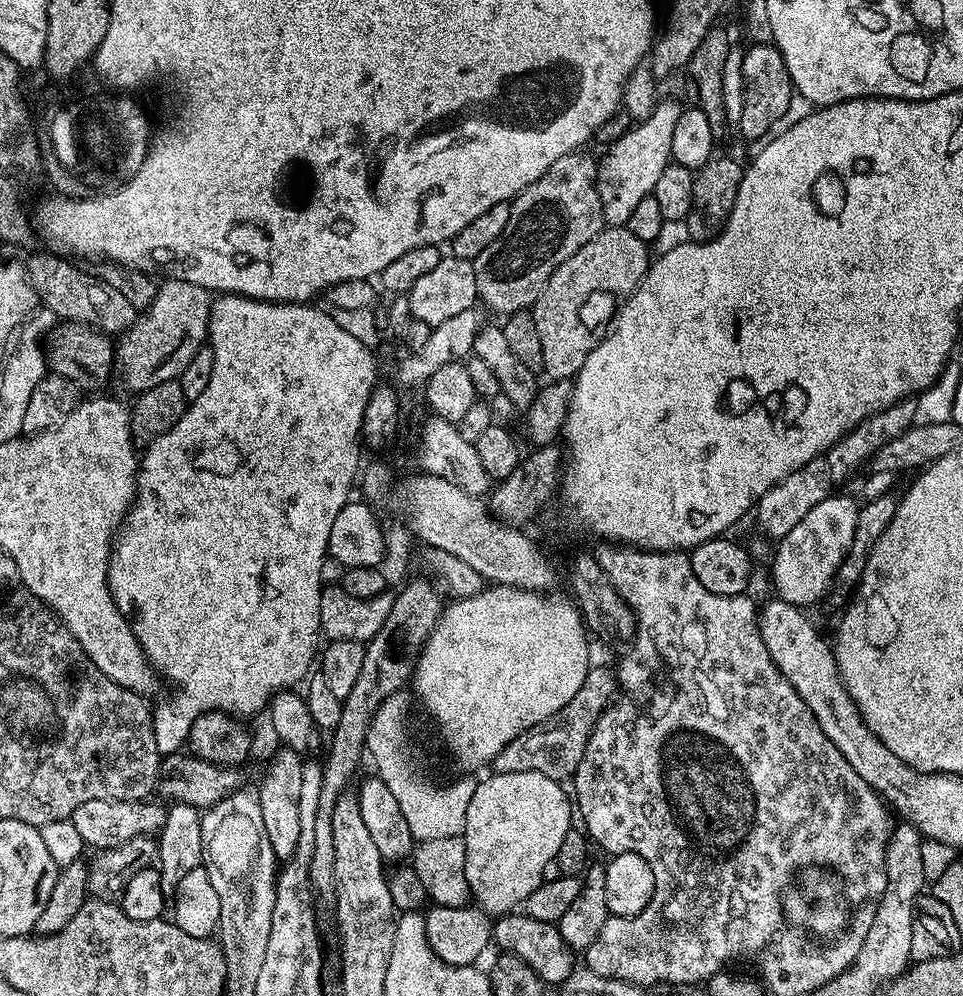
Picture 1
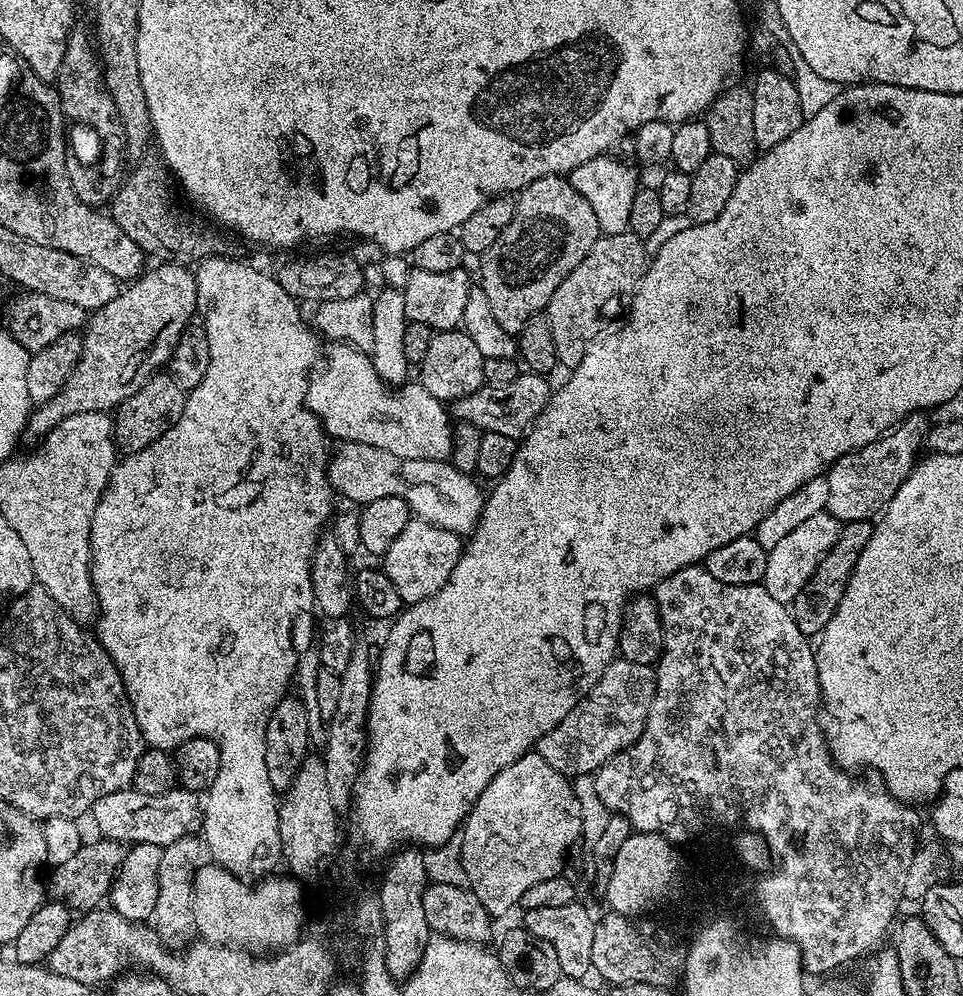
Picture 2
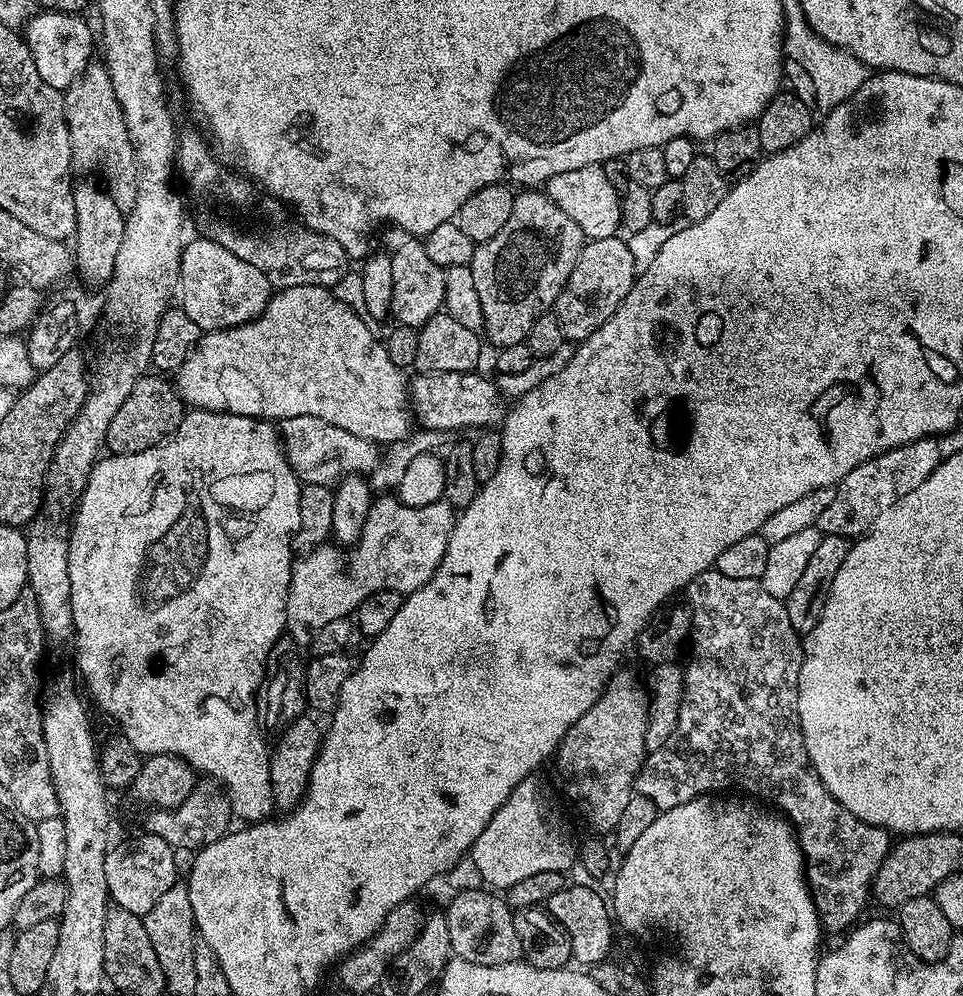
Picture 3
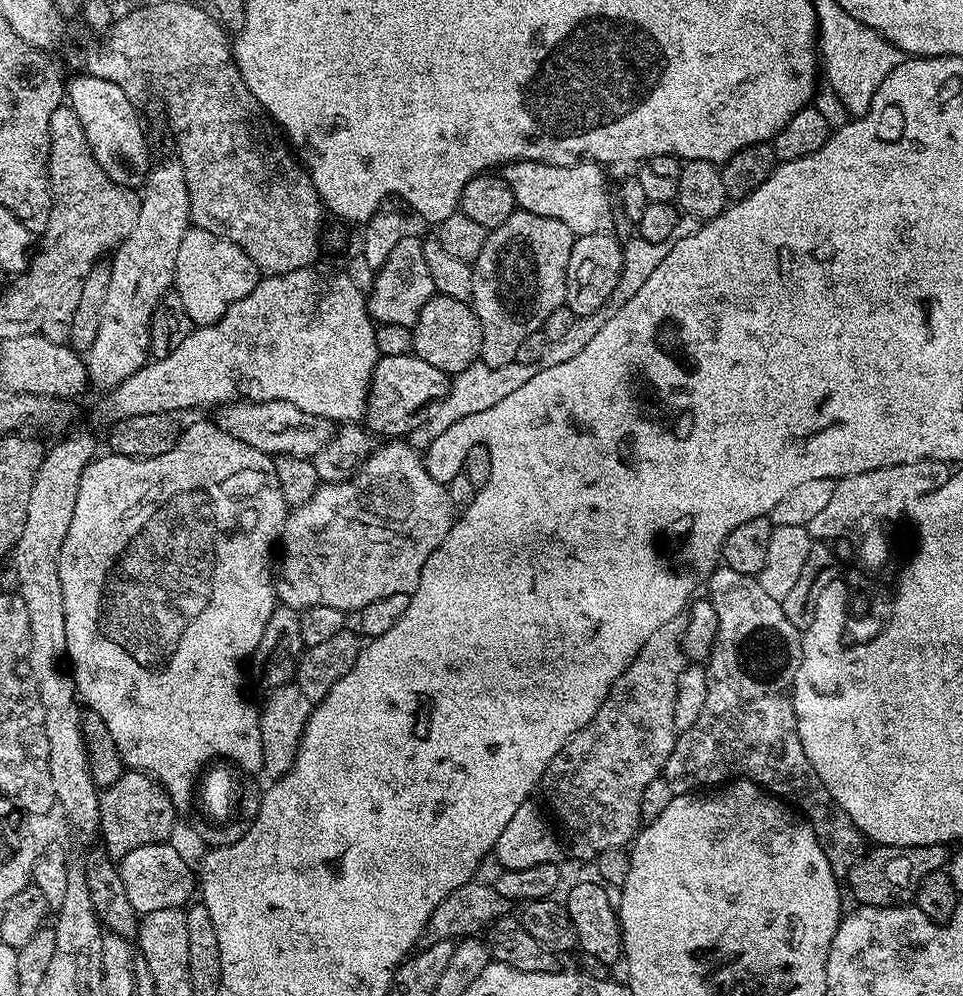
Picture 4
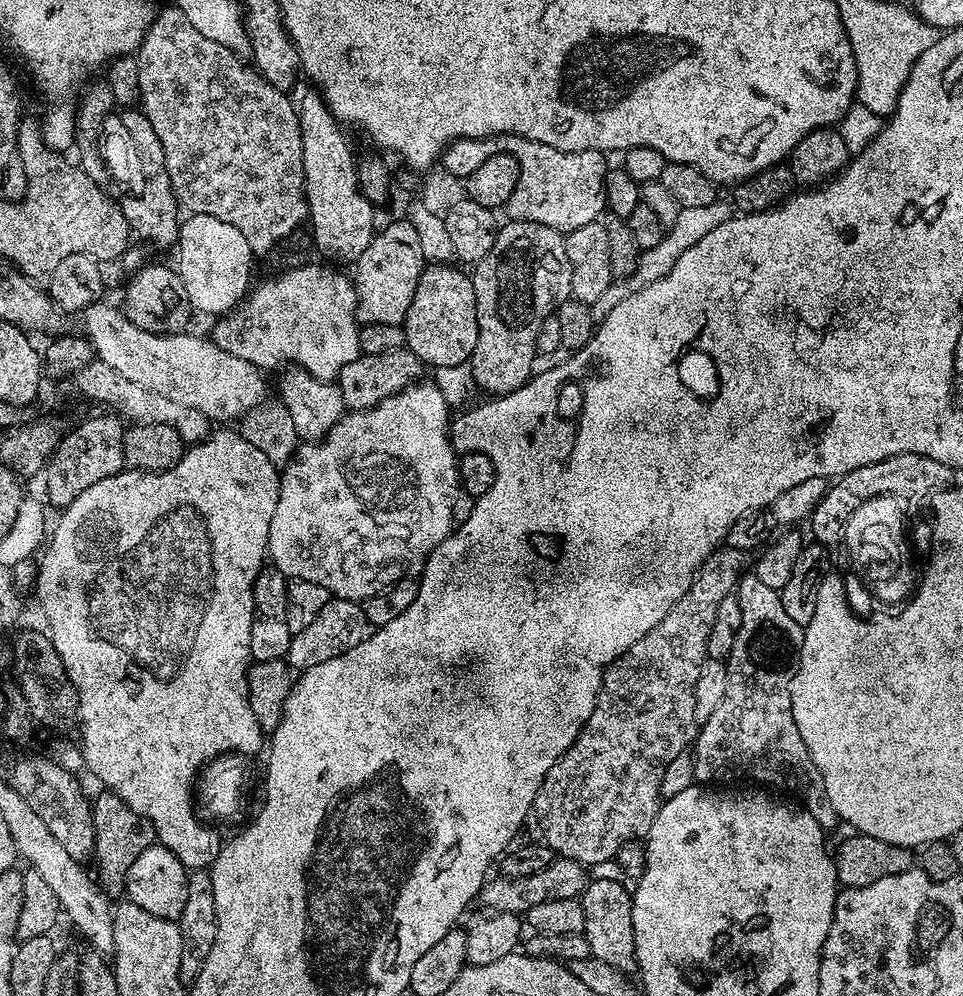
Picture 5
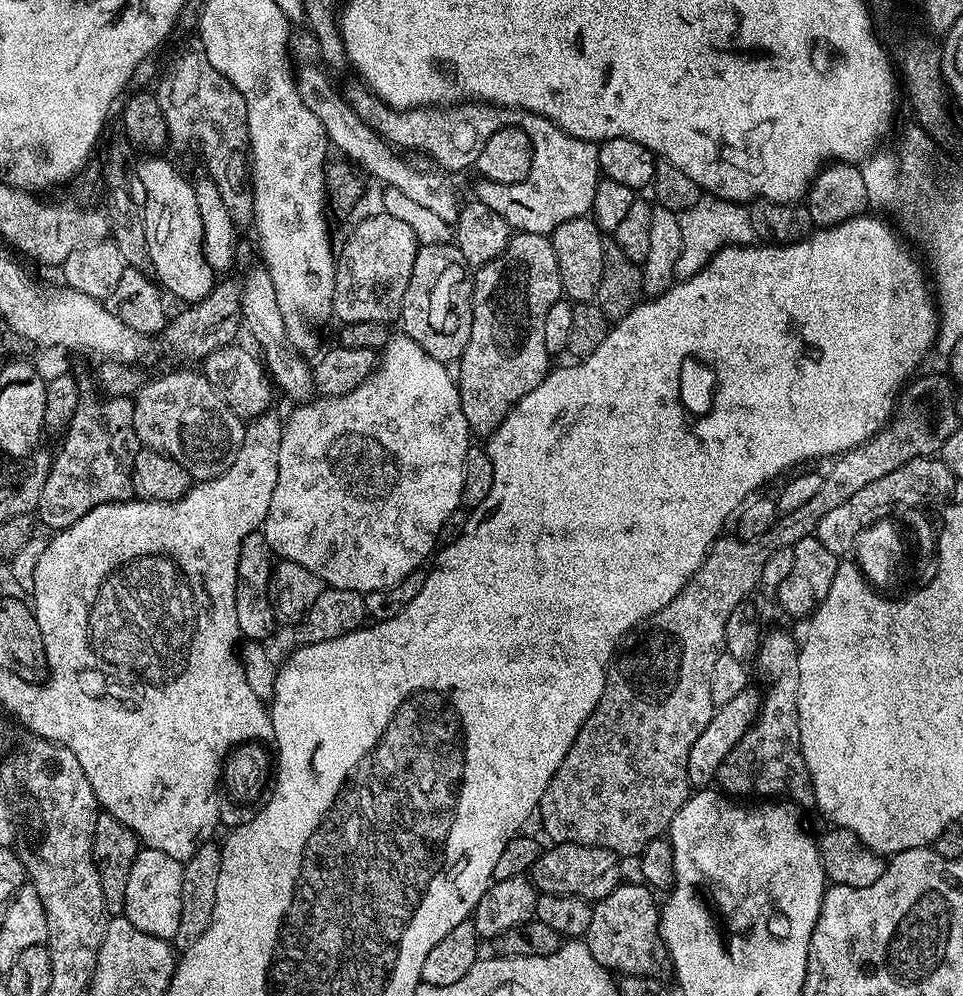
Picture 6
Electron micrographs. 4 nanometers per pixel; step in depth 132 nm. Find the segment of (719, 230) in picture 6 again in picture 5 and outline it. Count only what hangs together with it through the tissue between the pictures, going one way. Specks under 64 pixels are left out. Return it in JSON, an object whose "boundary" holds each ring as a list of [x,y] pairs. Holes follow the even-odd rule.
{"boundary":[[[724,198],[710,202],[710,206],[681,208],[678,219],[674,221],[674,226],[666,229],[662,242],[658,242],[658,246],[650,246],[641,251],[632,275],[613,279],[612,284],[606,286],[606,291],[590,306],[592,319],[597,322],[604,320],[606,314],[610,314],[610,310],[614,310],[614,306],[618,306],[618,302],[622,302],[622,298],[630,298],[632,292],[637,292],[658,282],[658,278],[666,278],[666,274],[670,274],[670,270],[674,270],[674,262],[678,262],[678,258],[682,258],[682,254],[686,254],[686,250],[690,250],[690,246],[694,246],[694,242],[698,242],[698,238],[706,238],[706,234],[710,234],[710,230],[722,226],[722,222],[726,222],[733,214],[734,209],[731,203]]]}

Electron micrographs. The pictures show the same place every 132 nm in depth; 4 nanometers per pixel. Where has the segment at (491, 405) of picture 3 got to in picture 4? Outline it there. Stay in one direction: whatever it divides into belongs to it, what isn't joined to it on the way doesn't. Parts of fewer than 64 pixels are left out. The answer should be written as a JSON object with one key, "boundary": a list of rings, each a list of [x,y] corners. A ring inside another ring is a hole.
{"boundary":[[[415,354],[411,356],[381,356],[374,366],[374,374],[368,387],[368,404],[364,408],[362,417],[367,431],[377,437],[379,437],[378,435],[384,436],[380,438],[411,437],[412,432],[418,430],[418,426],[422,426],[422,422],[426,422],[426,418],[430,418],[434,406],[438,406],[438,402],[442,402],[442,398],[446,398],[449,383],[449,373],[438,370],[438,366],[430,366],[430,362],[418,358]]]}

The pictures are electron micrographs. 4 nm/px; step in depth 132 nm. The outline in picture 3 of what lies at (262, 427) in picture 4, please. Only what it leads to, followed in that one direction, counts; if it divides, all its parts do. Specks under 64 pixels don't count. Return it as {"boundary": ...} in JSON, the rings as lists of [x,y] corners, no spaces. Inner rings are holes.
{"boundary":[[[290,418],[279,425],[278,431],[284,457],[294,474],[304,484],[332,486],[349,474],[372,474],[382,459],[381,449],[377,445],[370,443],[366,438],[357,438],[339,426],[330,426],[330,422],[322,422],[322,418]]]}

